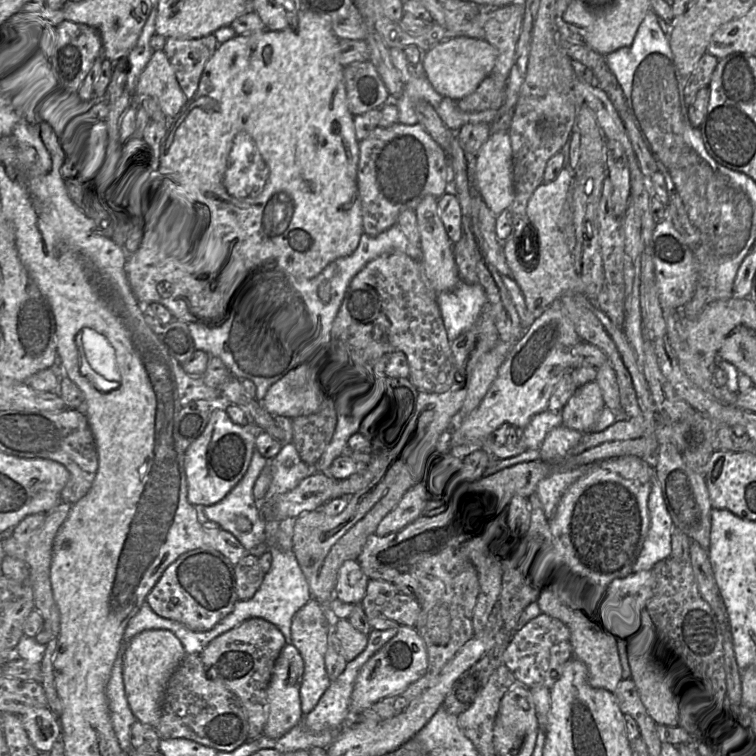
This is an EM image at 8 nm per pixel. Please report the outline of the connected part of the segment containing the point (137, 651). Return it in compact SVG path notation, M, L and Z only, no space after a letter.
M144 630L127 644L123 659L123 682L130 709L139 722L156 727L170 677L186 653L179 639L169 630Z

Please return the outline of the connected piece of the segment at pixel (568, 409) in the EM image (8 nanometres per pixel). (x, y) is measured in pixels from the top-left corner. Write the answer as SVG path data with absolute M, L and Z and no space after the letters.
M595 381L588 382L576 389L560 411L561 424L570 429L587 433L604 407L598 384Z

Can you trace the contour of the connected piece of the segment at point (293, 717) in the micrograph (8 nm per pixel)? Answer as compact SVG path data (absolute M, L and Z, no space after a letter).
M289 643L281 650L267 687L267 720L263 727L263 735L277 739L291 728L302 722L304 714L301 709L300 685L303 678L304 663L297 648Z

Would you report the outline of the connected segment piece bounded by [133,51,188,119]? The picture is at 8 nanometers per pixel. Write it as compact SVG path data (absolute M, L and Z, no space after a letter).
M164 51L152 54L139 77L133 96L143 95L154 98L168 119L174 118L188 101Z

